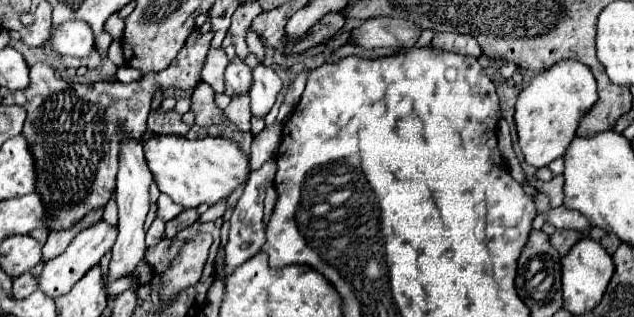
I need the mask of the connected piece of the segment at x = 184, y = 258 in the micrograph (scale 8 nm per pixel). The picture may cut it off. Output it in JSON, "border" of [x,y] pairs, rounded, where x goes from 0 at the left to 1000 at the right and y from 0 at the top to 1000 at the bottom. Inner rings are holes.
{"border":[[[314,738],[289,776],[285,801],[270,826],[270,839],[257,864],[254,946],[273,946],[279,921],[285,921],[295,902],[304,902],[314,883],[333,763],[336,751],[330,738]]]}

